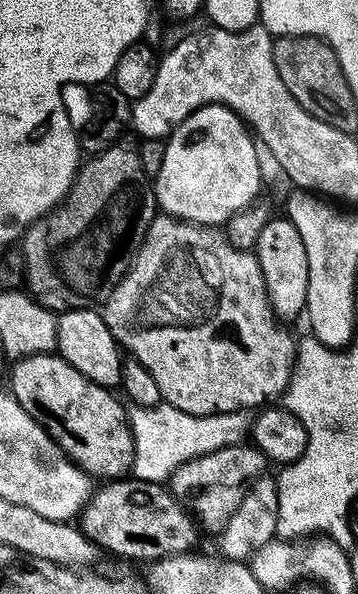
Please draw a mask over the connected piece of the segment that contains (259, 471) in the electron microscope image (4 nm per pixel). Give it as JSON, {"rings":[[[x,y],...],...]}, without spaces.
{"rings":[[[242,443],[239,445],[225,445],[222,449],[216,449],[210,453],[204,453],[201,457],[191,459],[183,463],[170,475],[167,488],[190,513],[193,514],[198,526],[212,535],[220,534],[223,527],[227,527],[228,520],[239,510],[245,492],[252,486],[262,474],[266,472],[267,458],[259,452],[256,445]]]}

